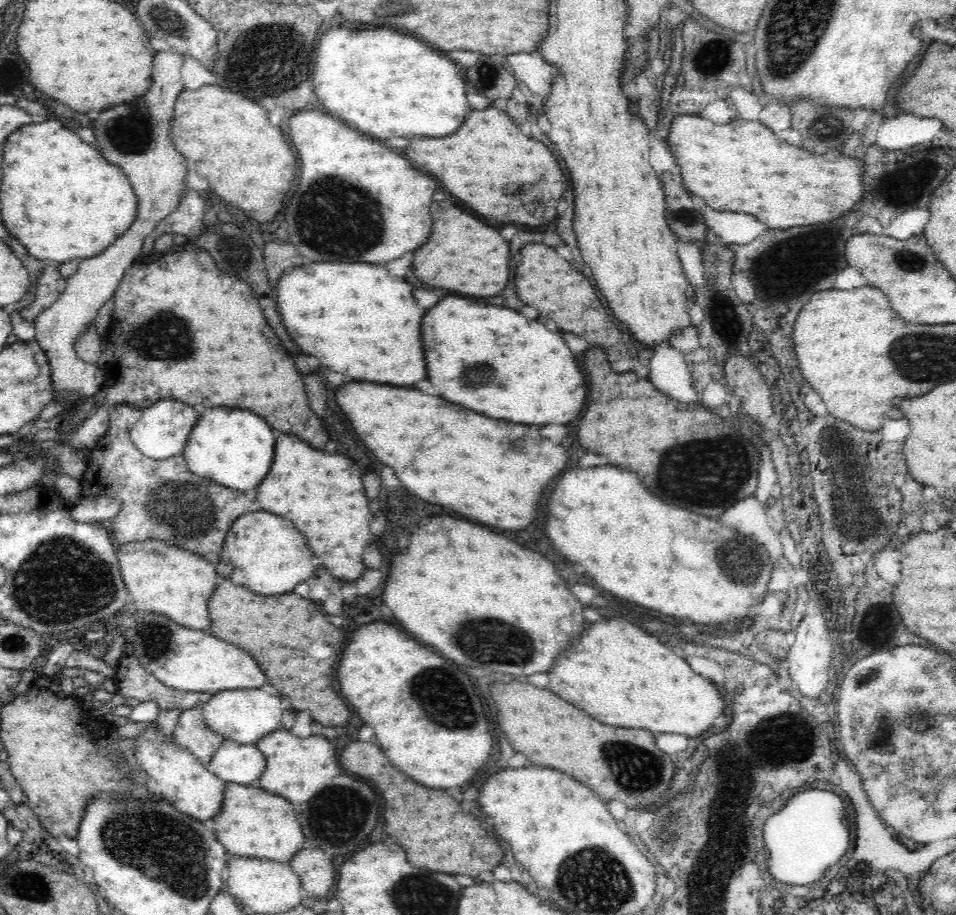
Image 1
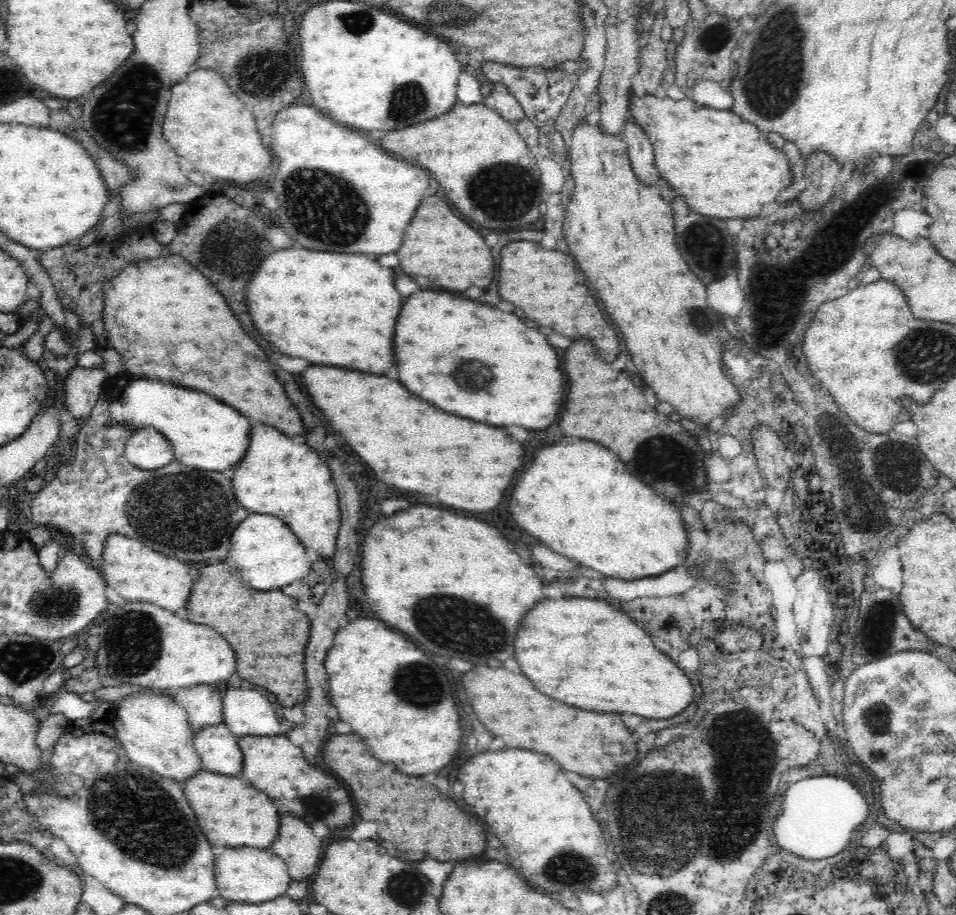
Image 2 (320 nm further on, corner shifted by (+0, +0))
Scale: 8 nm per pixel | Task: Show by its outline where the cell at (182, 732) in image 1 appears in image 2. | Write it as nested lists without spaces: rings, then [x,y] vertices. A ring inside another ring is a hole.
[[[196,684],[196,686],[186,686],[175,690],[174,700],[186,709],[190,728],[193,731],[210,726],[210,724],[223,722],[223,693],[225,688],[226,685],[222,684]]]

